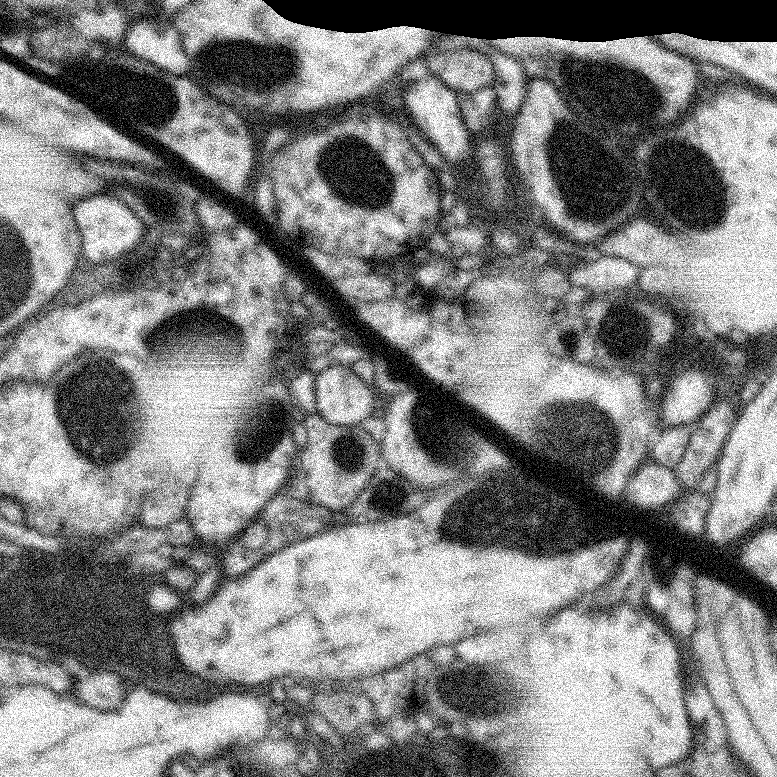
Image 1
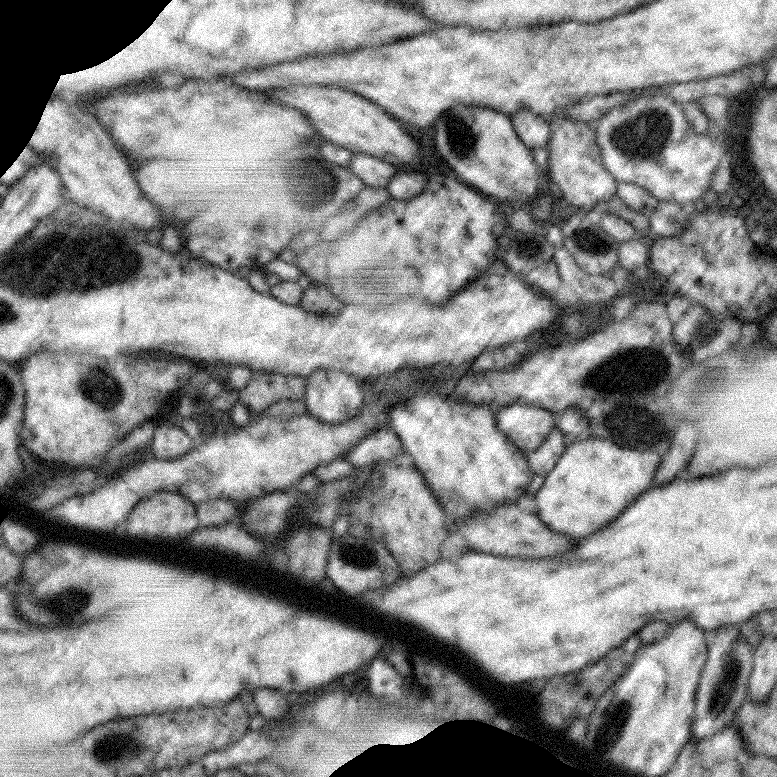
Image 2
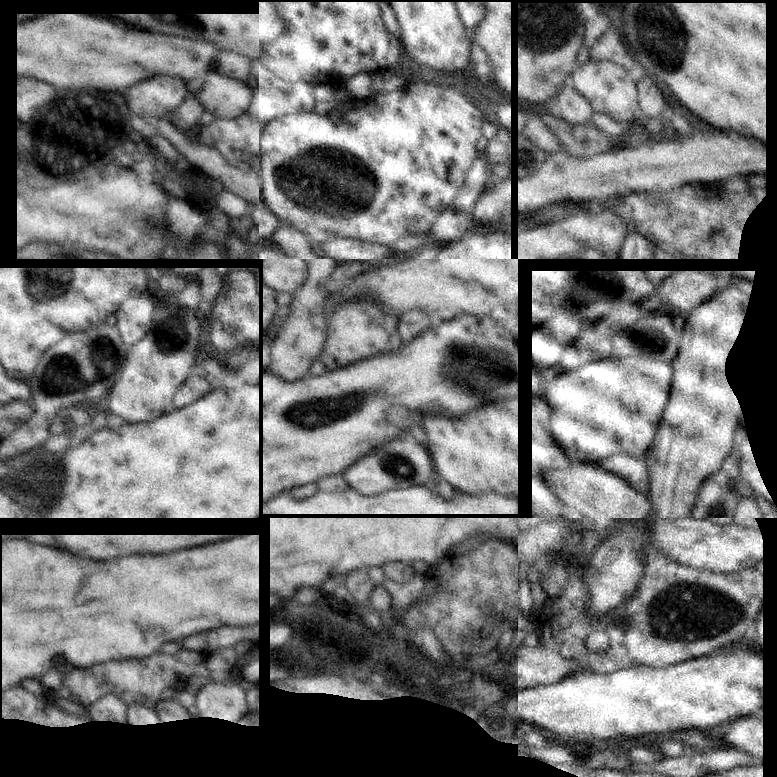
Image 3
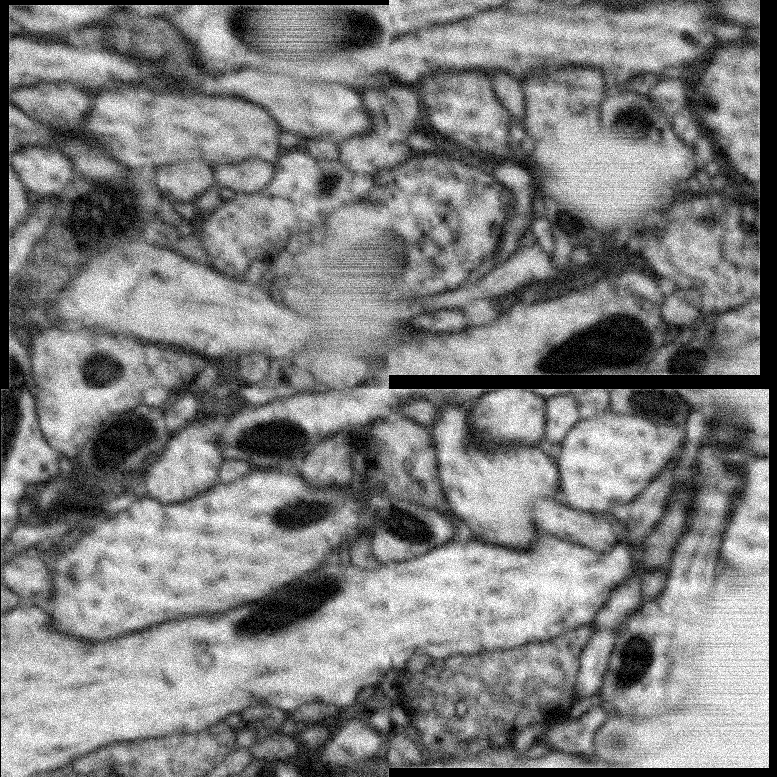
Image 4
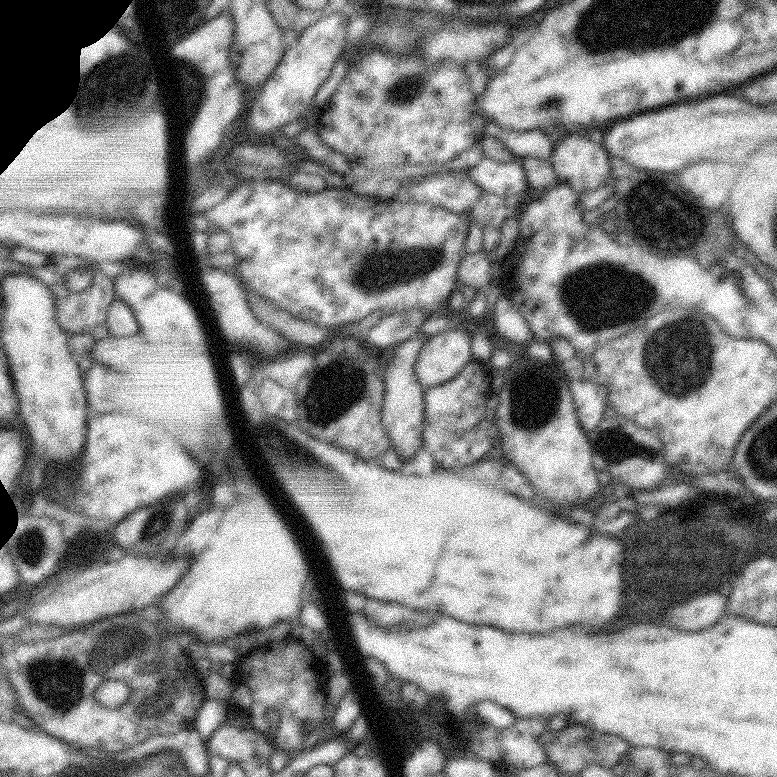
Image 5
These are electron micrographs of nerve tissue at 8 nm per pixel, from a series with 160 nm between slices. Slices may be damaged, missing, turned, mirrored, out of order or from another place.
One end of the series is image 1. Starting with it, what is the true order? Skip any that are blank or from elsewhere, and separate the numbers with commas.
1, 5, 3, 4, 2

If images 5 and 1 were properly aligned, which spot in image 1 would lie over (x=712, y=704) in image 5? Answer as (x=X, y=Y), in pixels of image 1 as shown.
(x=56, y=762)

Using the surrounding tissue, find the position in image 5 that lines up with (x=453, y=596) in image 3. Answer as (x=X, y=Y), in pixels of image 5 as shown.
(x=313, y=683)

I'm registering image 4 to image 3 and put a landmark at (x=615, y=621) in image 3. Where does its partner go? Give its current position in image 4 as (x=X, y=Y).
(x=672, y=690)

